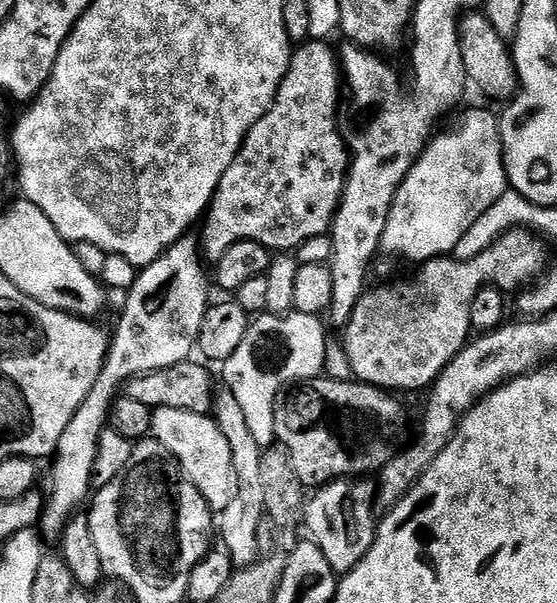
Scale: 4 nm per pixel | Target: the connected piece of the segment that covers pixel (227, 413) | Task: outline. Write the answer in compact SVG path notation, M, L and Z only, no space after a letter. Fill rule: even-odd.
M221 390L215 396L215 419L219 430L231 445L231 458L235 462L235 478L237 479L237 493L227 506L227 510L216 513L215 532L220 543L229 551L237 568L247 568L256 564L262 551L261 520L266 519L265 503L263 502L263 469L259 467L262 449L256 444L250 427L247 426L246 415L242 407L235 400L235 394L228 390Z

